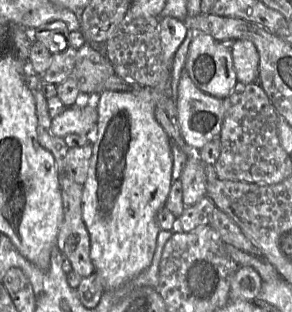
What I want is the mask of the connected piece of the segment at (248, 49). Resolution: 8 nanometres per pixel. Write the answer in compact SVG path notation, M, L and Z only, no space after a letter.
M236 40L230 50L237 81L244 84L257 82L259 55L255 45L249 40Z

